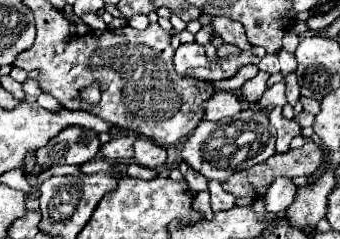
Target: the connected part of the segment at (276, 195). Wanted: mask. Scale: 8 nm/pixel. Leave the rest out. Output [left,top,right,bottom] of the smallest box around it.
[263,178,297,214]

